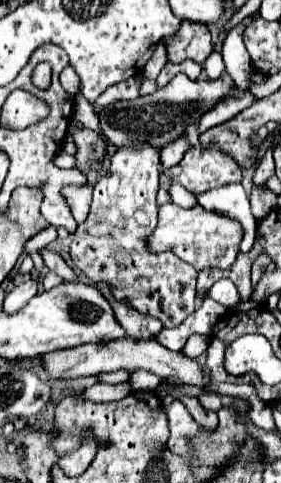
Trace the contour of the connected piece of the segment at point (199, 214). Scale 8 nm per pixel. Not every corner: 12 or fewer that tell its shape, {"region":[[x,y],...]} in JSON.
{"region":[[169,203],[147,239],[197,271],[227,269],[239,253],[237,221]]}

